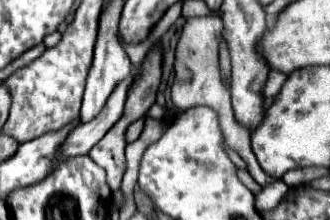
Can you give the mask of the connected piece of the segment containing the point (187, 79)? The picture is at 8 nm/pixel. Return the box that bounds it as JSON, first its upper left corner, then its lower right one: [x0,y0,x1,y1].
[171,16,277,184]

